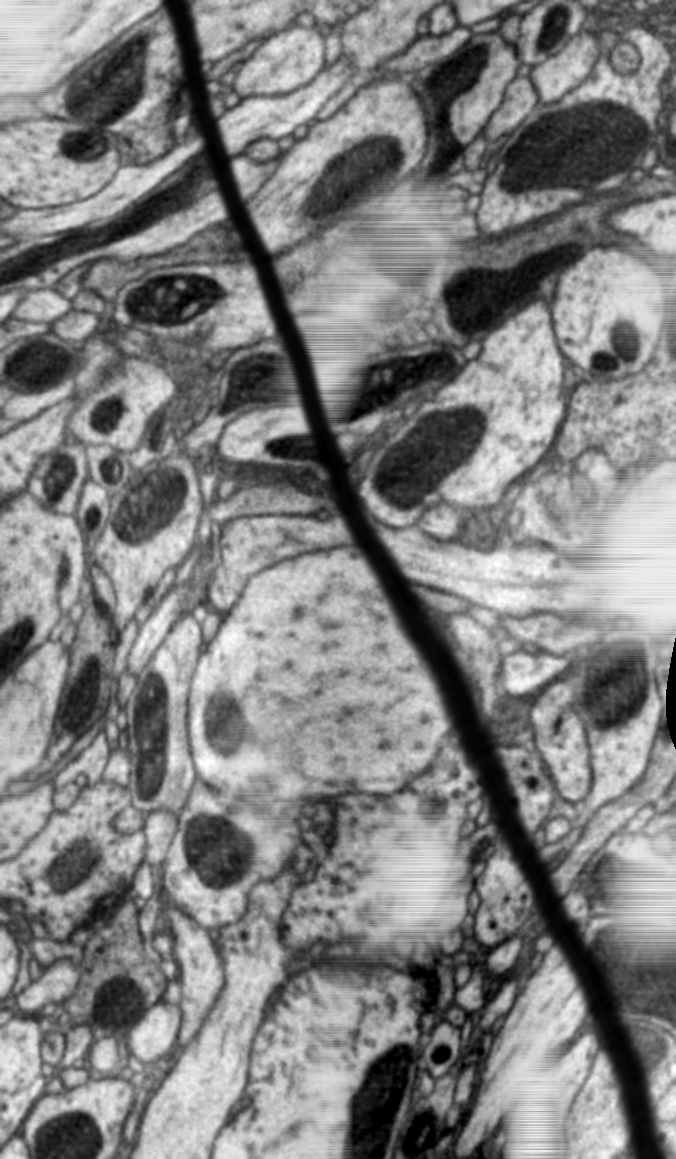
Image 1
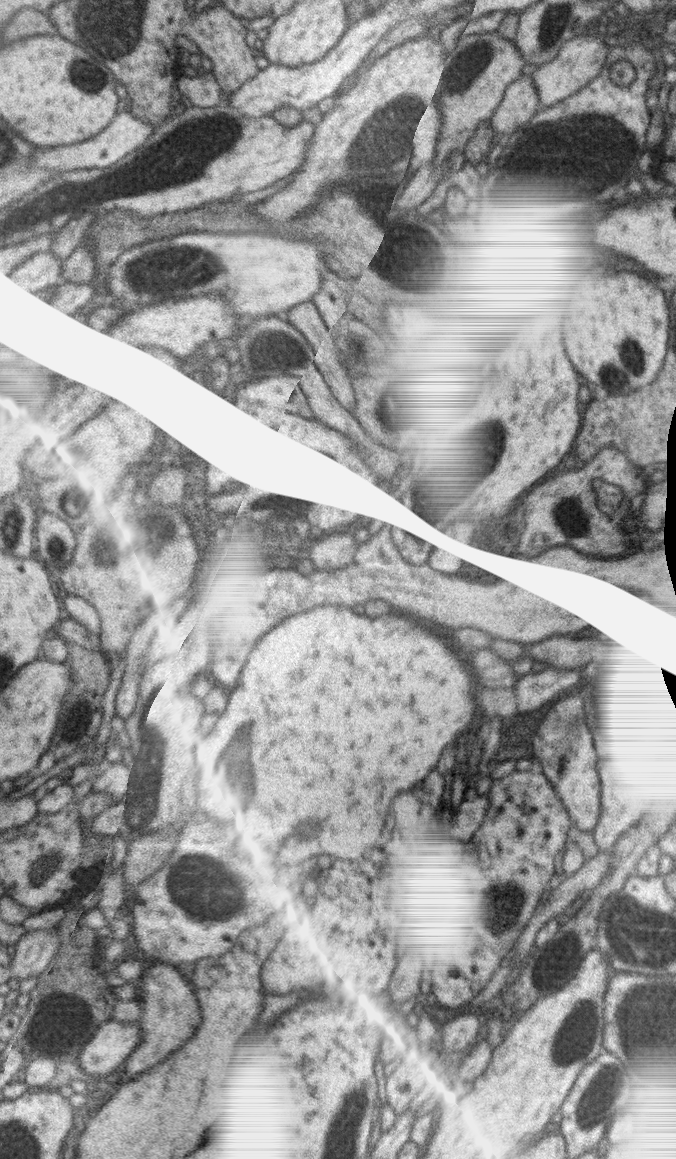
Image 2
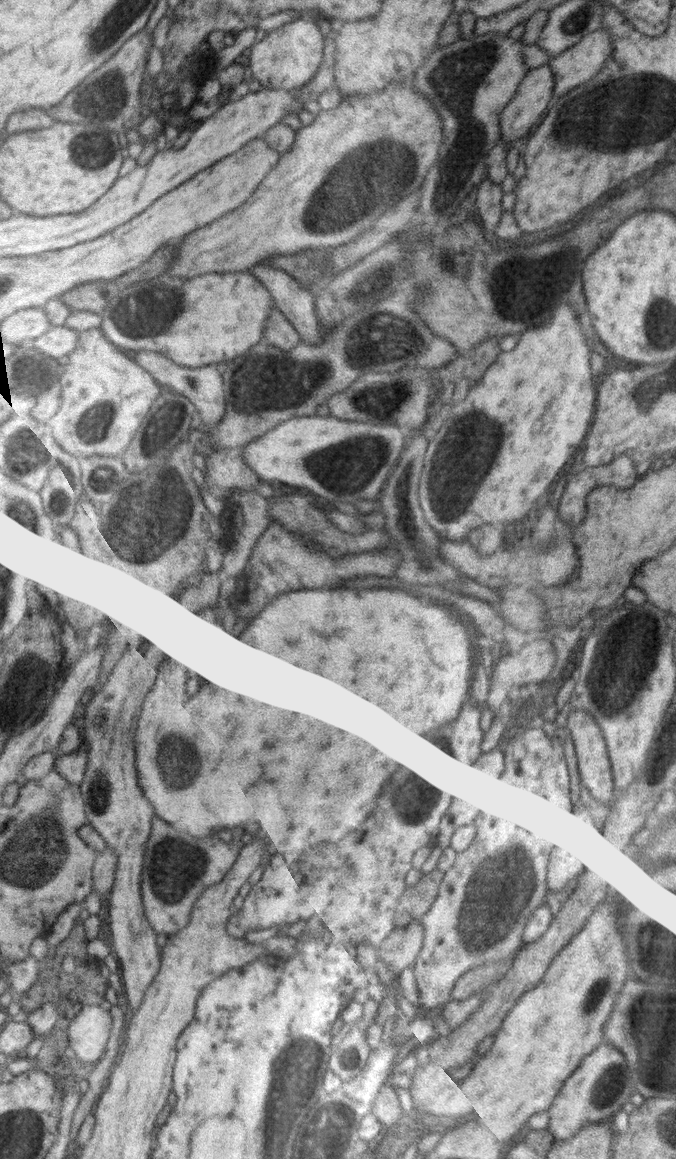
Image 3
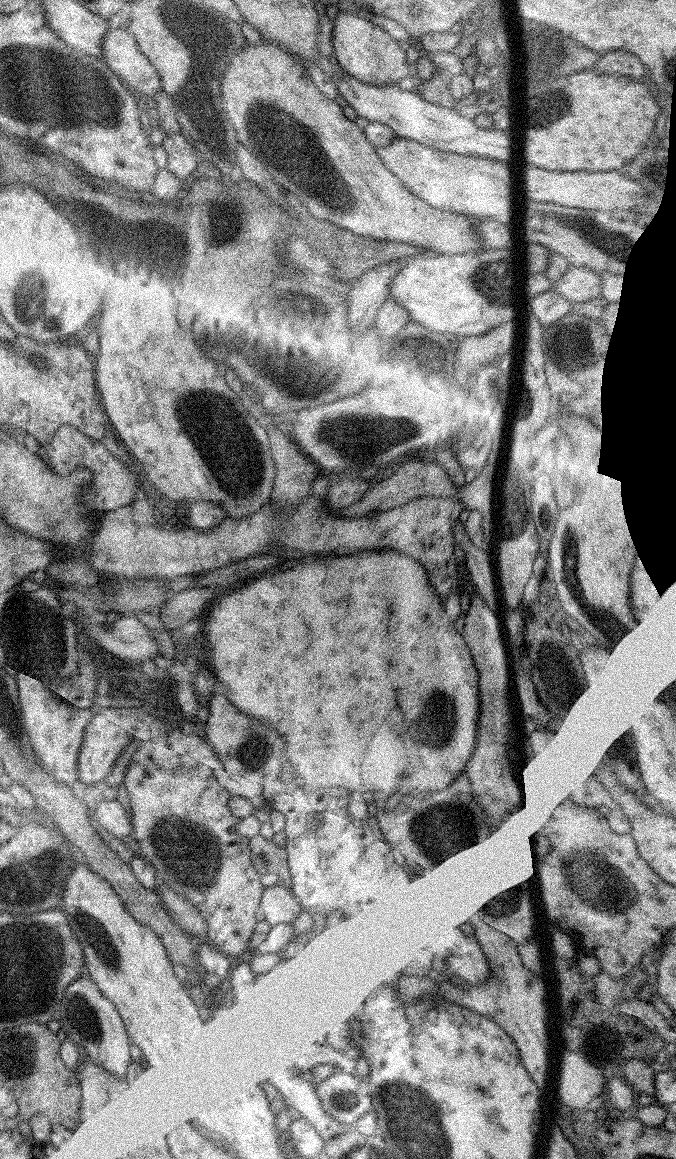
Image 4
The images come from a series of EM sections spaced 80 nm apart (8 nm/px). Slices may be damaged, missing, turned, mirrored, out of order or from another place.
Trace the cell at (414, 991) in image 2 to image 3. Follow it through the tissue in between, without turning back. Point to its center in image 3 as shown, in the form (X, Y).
(399, 950)

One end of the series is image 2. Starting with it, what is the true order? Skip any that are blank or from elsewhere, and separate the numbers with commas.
2, 1, 4, 3

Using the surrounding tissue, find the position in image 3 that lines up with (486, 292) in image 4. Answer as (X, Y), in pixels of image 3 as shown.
(186, 316)

